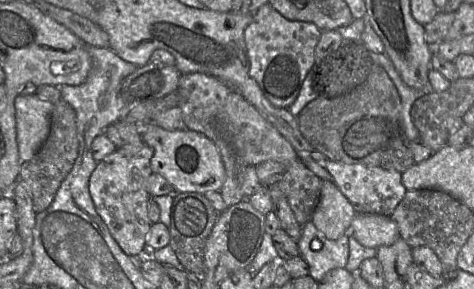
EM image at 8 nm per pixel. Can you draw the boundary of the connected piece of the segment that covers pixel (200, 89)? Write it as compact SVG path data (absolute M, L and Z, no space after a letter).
M189 73L181 76L177 93L178 106L182 109L185 127L205 135L216 145L220 153L225 168L225 181L219 192L226 206L231 207L239 203L244 198L242 184L248 166L244 161L242 139L225 111L225 102L229 96L230 87L214 76Z

